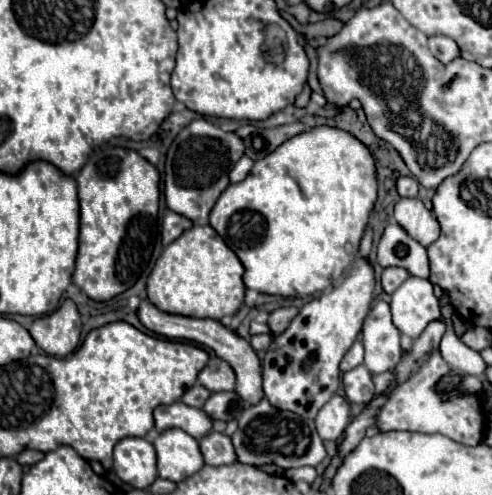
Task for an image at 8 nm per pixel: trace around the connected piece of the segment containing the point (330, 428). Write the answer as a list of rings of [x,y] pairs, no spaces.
[[[333,394],[331,400],[319,410],[315,418],[317,432],[321,434],[323,440],[337,440],[347,428],[347,424],[349,424],[349,402],[343,396]]]

